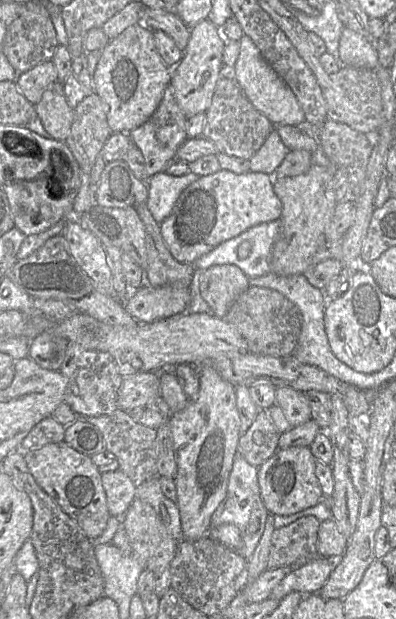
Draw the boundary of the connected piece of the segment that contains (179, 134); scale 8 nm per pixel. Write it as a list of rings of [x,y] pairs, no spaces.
[[[169,84],[155,112],[142,125],[129,133],[132,143],[139,148],[144,157],[146,180],[156,173],[166,171],[170,162],[176,158],[178,148],[188,139],[186,119],[187,117],[178,106],[173,89]]]

